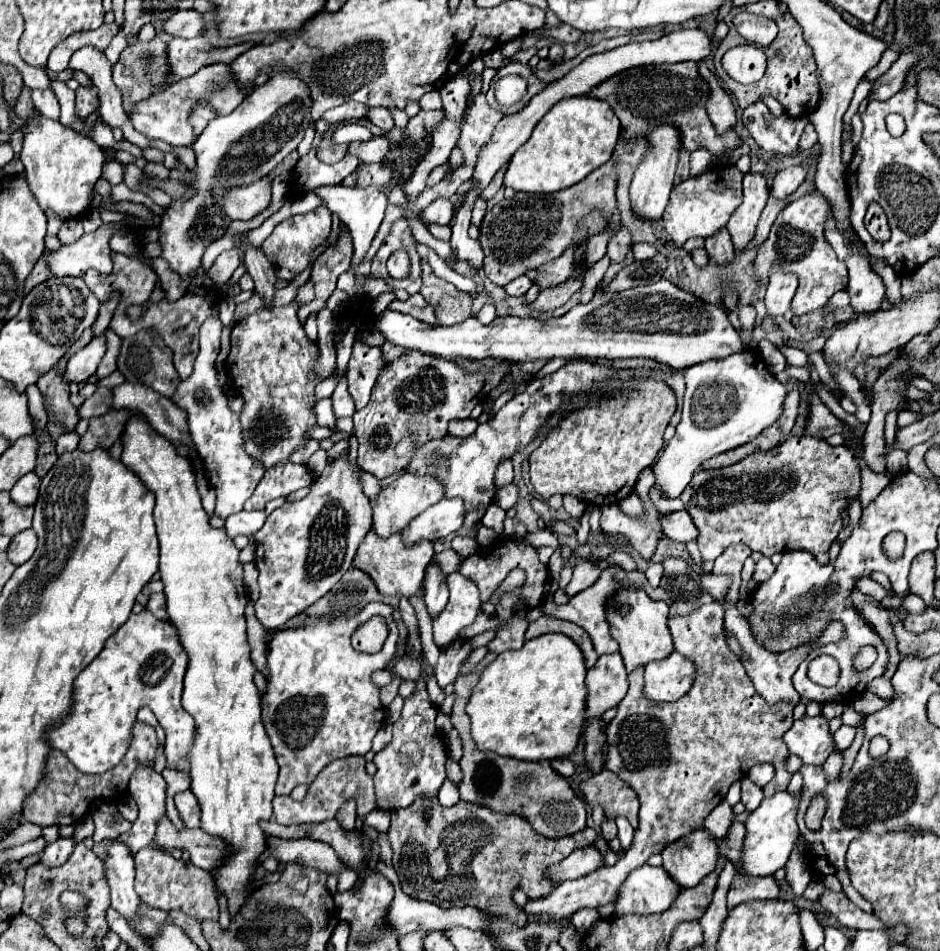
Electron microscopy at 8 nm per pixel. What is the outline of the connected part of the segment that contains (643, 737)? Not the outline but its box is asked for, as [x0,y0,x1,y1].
[523,602,795,920]

